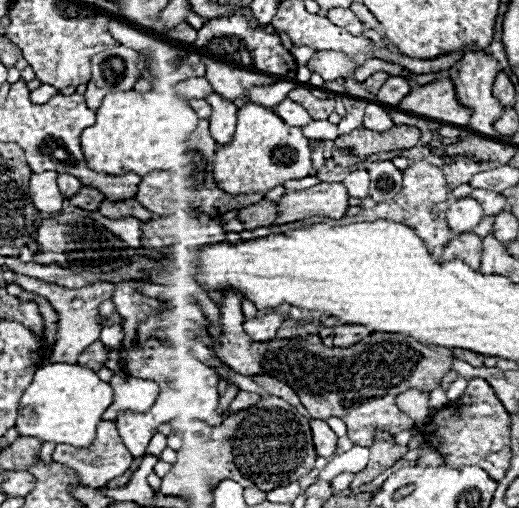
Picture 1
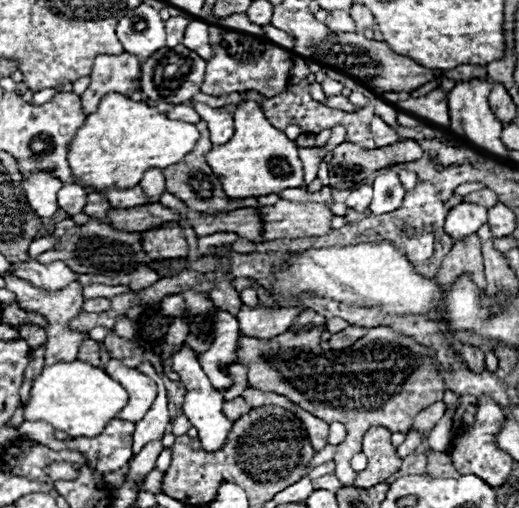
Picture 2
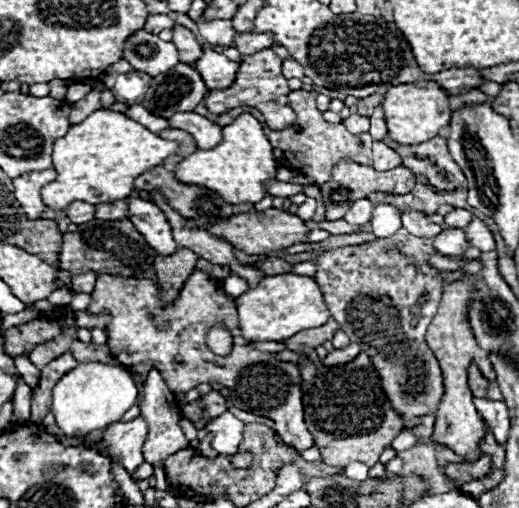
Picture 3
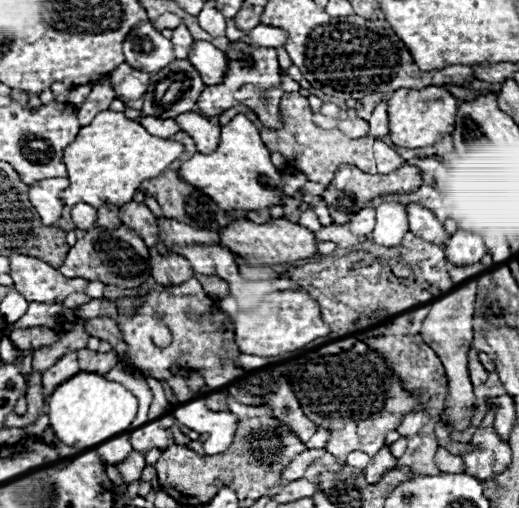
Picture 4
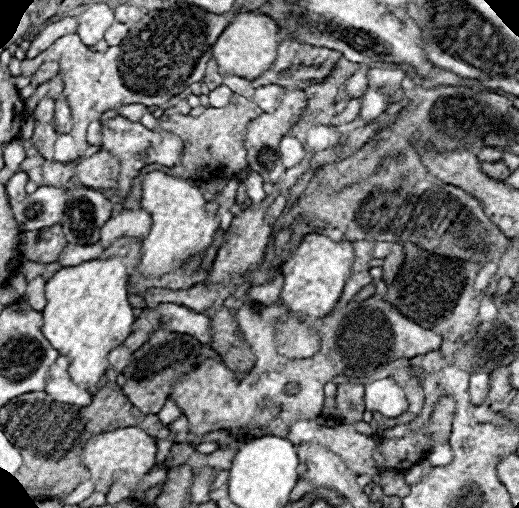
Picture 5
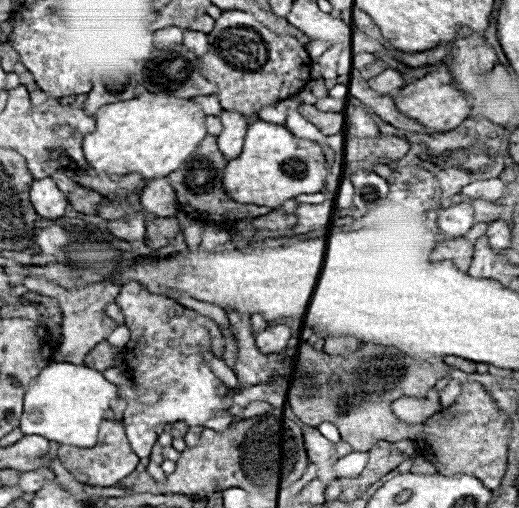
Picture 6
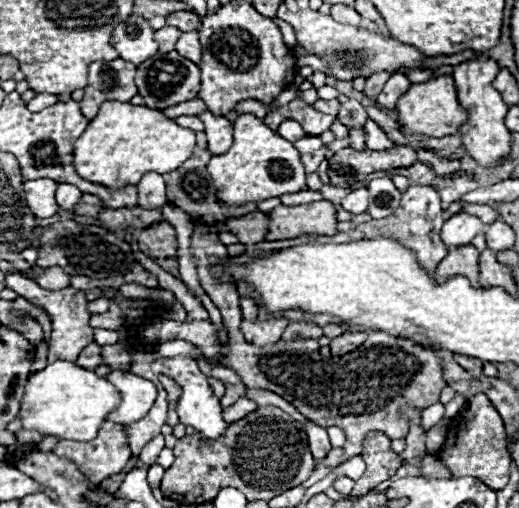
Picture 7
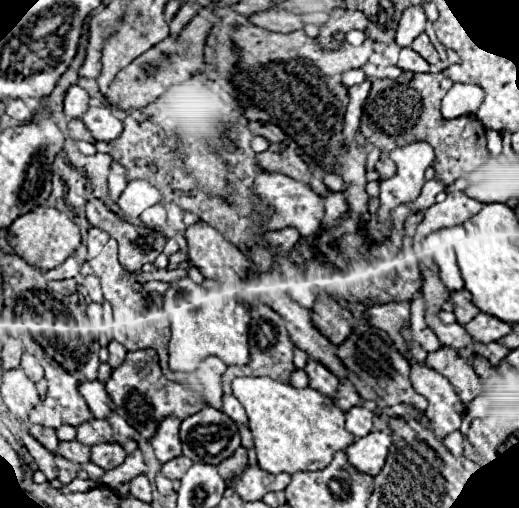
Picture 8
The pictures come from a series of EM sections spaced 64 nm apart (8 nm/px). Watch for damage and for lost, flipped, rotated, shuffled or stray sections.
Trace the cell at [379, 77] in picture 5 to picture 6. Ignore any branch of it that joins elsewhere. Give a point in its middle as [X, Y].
[500, 239]

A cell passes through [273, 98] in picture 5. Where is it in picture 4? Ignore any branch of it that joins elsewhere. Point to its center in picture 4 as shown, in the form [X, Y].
[388, 159]

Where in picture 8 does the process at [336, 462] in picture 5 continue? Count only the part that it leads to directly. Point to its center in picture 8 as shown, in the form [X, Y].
[496, 223]

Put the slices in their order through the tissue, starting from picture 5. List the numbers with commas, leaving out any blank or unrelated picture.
5, 3, 4, 8, 2, 7, 1, 6

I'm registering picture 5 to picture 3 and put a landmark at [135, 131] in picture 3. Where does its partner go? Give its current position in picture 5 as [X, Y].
[88, 268]

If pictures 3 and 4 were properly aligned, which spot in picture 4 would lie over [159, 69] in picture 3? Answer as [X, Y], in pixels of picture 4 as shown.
[161, 70]

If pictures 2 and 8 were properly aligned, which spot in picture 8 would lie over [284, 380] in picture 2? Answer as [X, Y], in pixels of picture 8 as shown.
[333, 147]

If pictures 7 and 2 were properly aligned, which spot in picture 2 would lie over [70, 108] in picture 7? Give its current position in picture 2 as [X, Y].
[72, 102]

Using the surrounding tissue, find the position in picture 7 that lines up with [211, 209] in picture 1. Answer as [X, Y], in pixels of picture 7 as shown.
[211, 217]

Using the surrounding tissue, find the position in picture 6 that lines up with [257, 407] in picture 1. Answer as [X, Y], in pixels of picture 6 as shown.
[265, 416]

